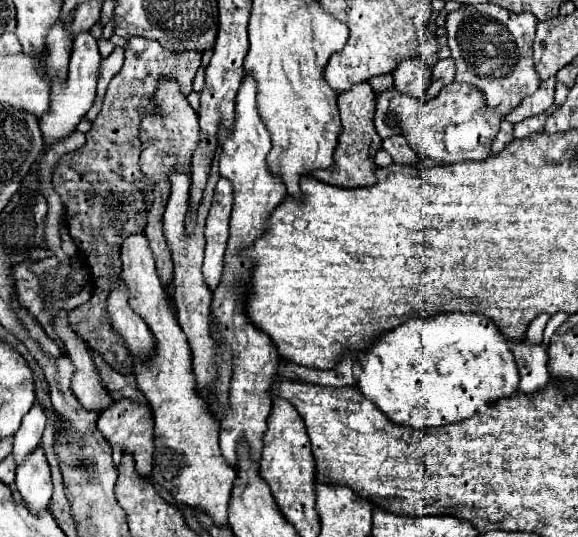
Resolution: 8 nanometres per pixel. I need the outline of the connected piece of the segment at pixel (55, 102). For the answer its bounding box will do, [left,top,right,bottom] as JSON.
[39,32,101,148]

